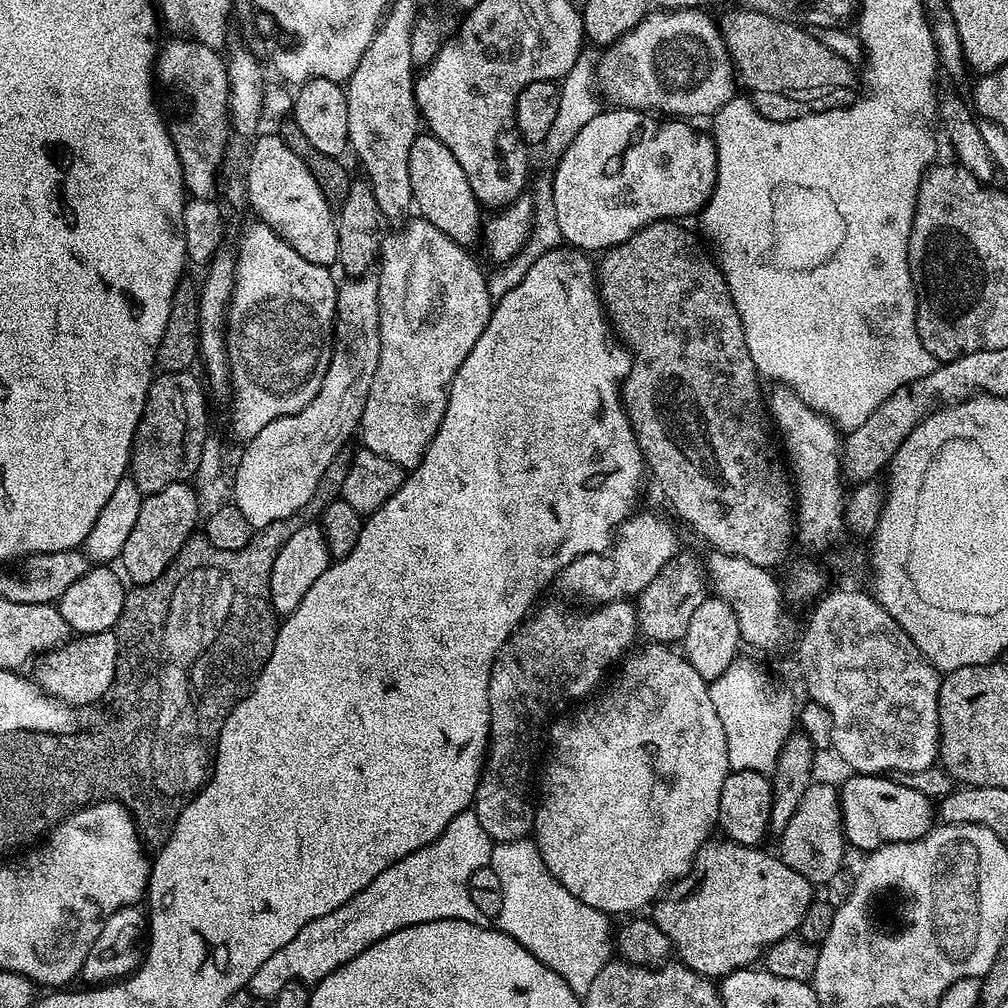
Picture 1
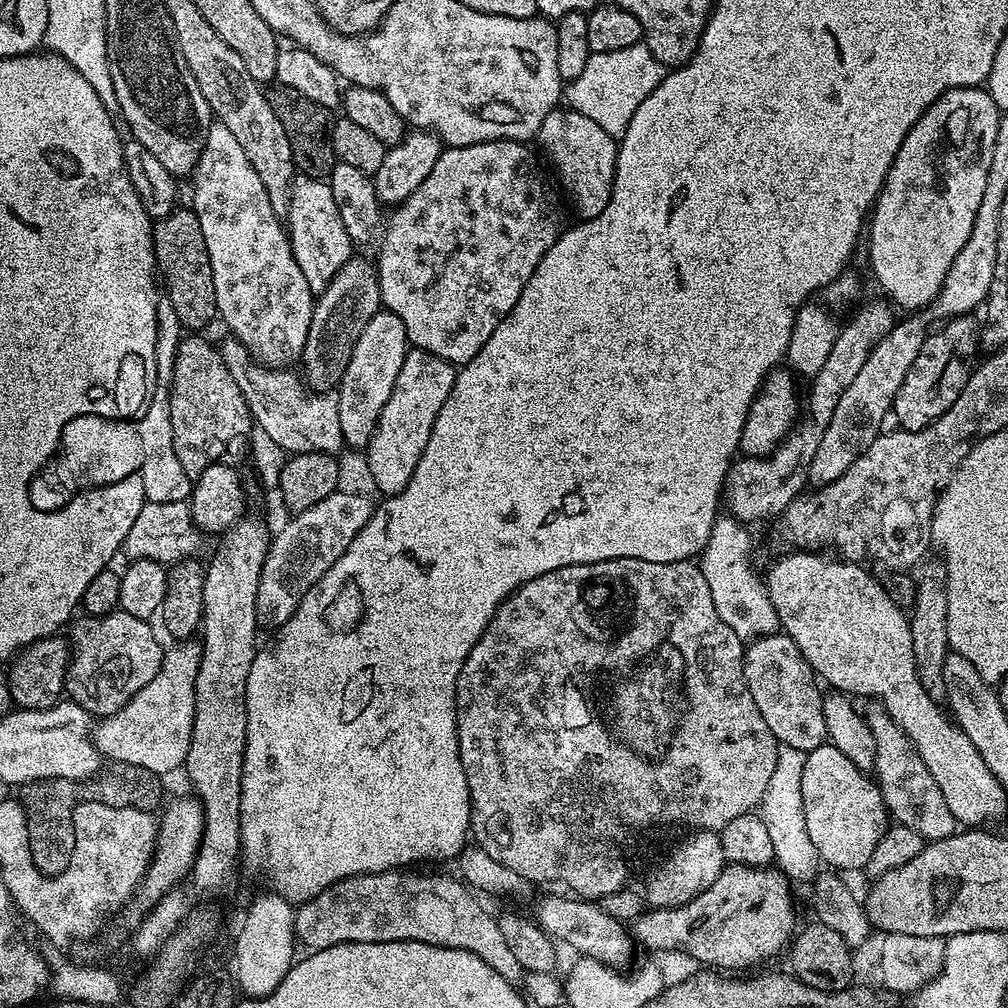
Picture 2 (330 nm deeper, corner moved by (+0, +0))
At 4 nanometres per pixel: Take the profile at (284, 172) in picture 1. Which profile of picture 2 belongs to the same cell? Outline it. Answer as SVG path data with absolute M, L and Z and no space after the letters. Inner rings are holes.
M301 175L292 185L286 231L288 241L292 244L292 253L298 262L298 270L302 270L313 294L324 292L338 270L342 270L344 263L353 259L354 241L350 234L346 234L342 214L338 214L338 205L334 203L334 194L324 180Z

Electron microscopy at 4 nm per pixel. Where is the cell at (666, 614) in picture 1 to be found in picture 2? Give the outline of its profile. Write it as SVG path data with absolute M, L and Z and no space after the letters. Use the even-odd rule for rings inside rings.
M993 352L984 359L988 360L981 364L979 361L973 367L971 378L966 382L962 394L958 394L958 402L954 402L954 406L950 406L950 410L946 410L946 414L939 416L930 426L917 432L899 430L880 434L840 478L797 496L795 502L780 513L775 521L777 538L784 544L792 544L788 546L796 550L832 550L832 547L836 547L835 551L844 558L868 555L888 568L915 569L929 555L928 548L933 547L932 519L940 493L952 481L953 474L972 445L1002 430L1000 356Z

